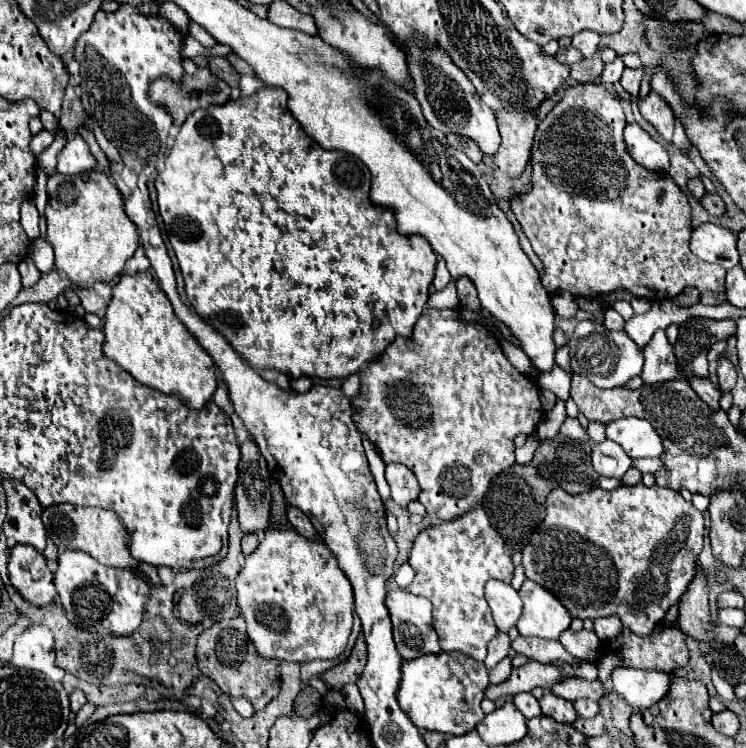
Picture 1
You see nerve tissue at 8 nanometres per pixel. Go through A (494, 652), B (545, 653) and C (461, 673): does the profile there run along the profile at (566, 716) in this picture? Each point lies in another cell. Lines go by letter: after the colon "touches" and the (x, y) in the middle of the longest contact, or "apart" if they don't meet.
A: apart
B: apart
C: apart

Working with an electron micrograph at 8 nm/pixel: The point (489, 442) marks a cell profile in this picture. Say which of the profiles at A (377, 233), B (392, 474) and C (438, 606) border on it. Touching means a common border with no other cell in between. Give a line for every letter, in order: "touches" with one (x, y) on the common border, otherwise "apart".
A: touches (393, 341)
B: touches (411, 471)
C: touches (457, 517)

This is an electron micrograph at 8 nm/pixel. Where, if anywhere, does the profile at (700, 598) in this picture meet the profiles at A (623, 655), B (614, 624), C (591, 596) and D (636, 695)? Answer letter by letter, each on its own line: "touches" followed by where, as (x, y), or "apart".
A: touches (680, 628)
B: apart
C: touches (688, 583)
D: apart

